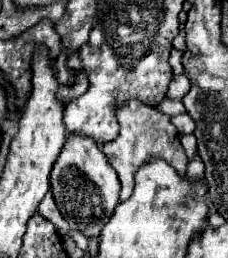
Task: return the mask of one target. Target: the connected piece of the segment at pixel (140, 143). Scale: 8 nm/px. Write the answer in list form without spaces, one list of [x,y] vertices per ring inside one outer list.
[[[130,100],[118,110],[118,124],[120,124],[120,134],[114,140],[106,142],[102,146],[102,150],[120,178],[120,184],[122,184],[120,200],[130,198],[132,188],[134,188],[134,174],[136,174],[138,166],[144,166],[146,162],[150,162],[150,158],[164,158],[178,174],[186,174],[188,158],[182,150],[178,130],[174,128],[168,114],[164,114],[156,108],[150,108],[146,104]]]

